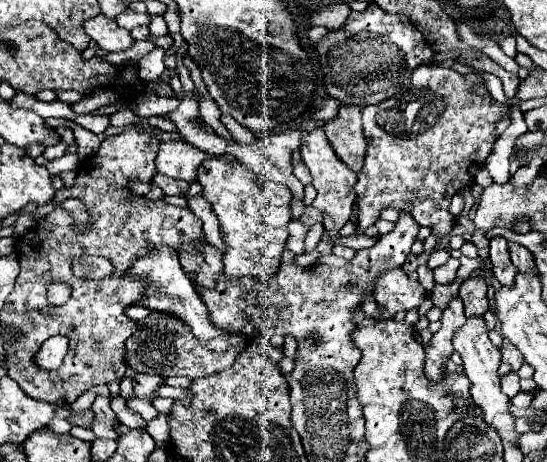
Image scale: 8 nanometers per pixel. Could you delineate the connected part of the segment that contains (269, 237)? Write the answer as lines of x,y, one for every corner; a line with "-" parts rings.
218,158
204,160
196,180
204,186
202,194
212,204
228,246
224,254
224,274
228,278
276,276
282,264
282,252
286,250
286,240
290,236
286,224
292,220
292,192
282,184
272,184
270,180
258,176
240,162
226,164

